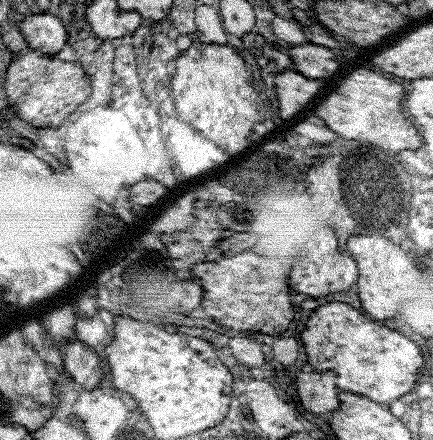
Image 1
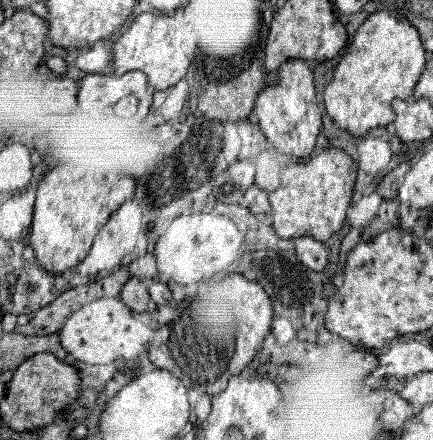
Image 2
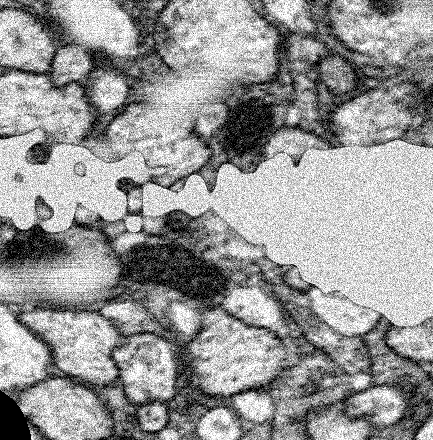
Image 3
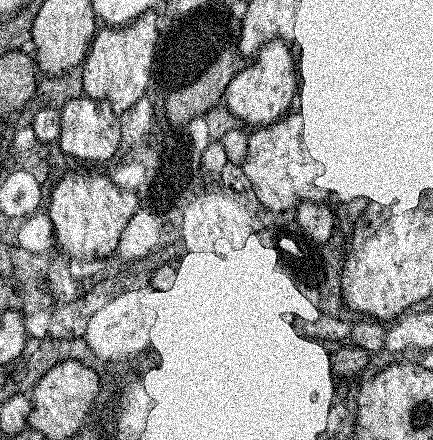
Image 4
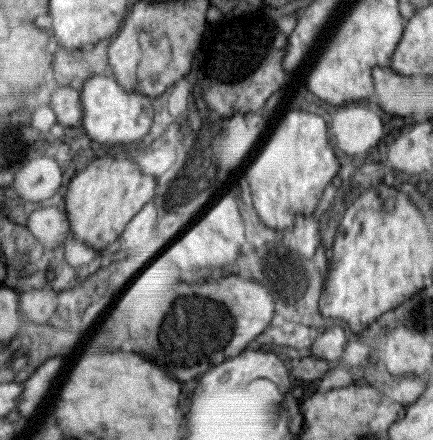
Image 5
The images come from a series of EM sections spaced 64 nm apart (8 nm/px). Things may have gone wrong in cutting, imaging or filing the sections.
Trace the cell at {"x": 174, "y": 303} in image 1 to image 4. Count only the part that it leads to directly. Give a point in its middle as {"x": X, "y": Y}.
{"x": 316, "y": 219}

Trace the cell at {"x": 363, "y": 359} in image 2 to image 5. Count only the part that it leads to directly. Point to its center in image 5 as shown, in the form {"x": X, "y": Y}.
{"x": 327, "y": 346}

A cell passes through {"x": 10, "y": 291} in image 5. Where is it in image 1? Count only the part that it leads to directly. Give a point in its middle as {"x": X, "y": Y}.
{"x": 105, "y": 18}

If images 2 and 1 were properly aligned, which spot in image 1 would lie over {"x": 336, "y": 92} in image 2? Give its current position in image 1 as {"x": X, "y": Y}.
{"x": 338, "y": 313}

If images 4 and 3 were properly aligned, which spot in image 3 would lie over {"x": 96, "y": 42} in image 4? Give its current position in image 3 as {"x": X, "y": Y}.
{"x": 68, "y": 373}

